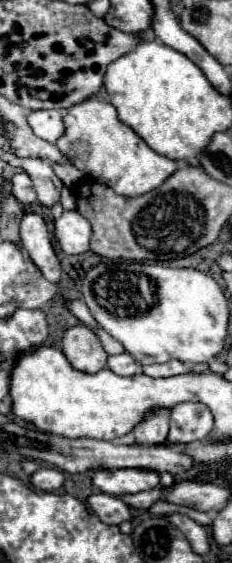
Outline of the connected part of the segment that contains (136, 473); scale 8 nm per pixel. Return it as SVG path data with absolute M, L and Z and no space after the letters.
M115 469L115 471L95 471L93 485L109 495L133 495L159 485L159 473L143 469Z

